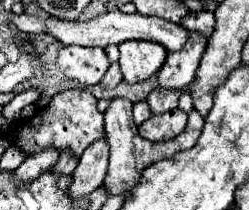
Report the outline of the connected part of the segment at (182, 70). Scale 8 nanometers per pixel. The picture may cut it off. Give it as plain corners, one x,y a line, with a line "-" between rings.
189,32
189,34
191,34
191,40
185,44
181,52
169,52
163,68
159,70
157,86
183,90
195,78
207,40
199,36
199,32

